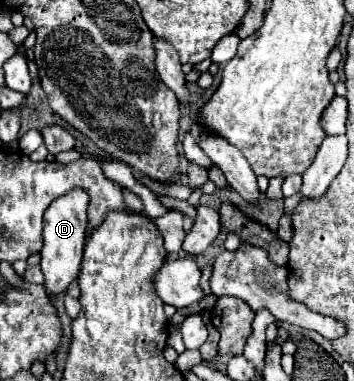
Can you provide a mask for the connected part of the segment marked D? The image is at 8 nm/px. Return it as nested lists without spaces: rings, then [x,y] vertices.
[[[80,188],[56,198],[44,214],[44,246],[40,252],[40,268],[44,274],[44,290],[54,300],[68,290],[70,282],[78,278],[84,240],[86,240],[86,204],[88,196]]]

